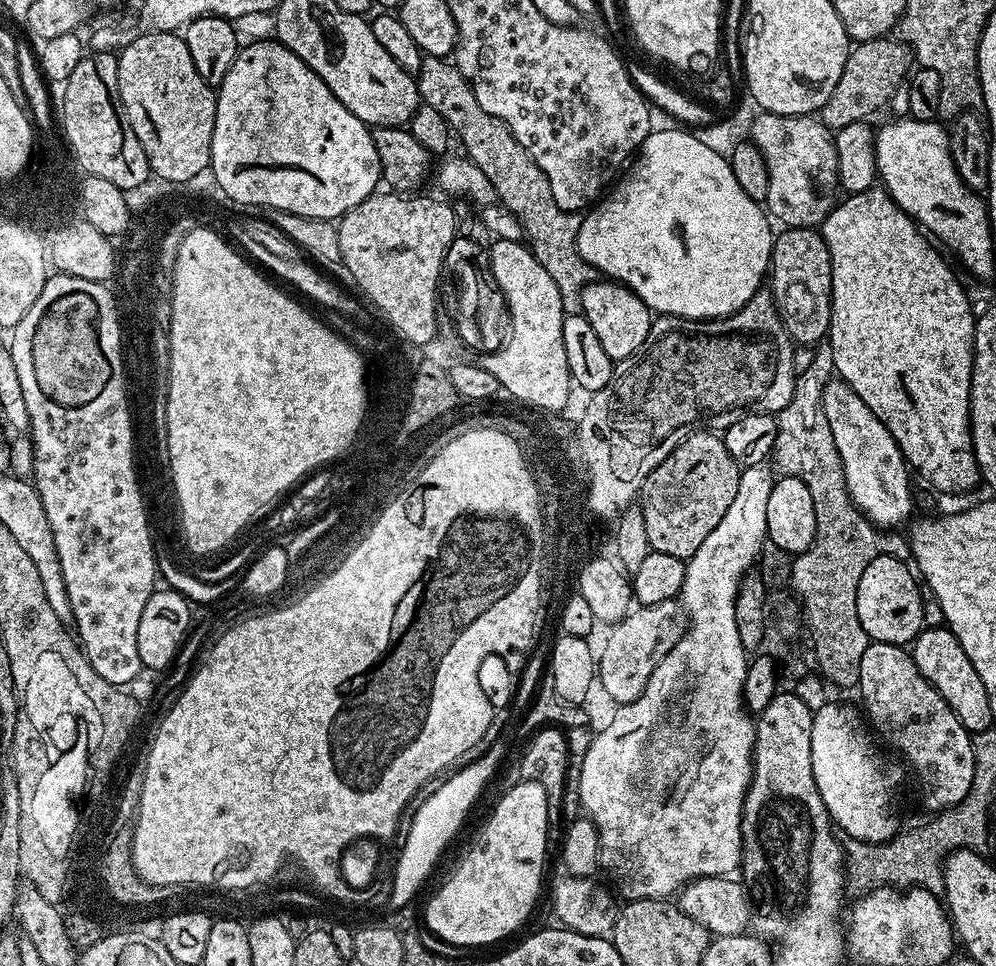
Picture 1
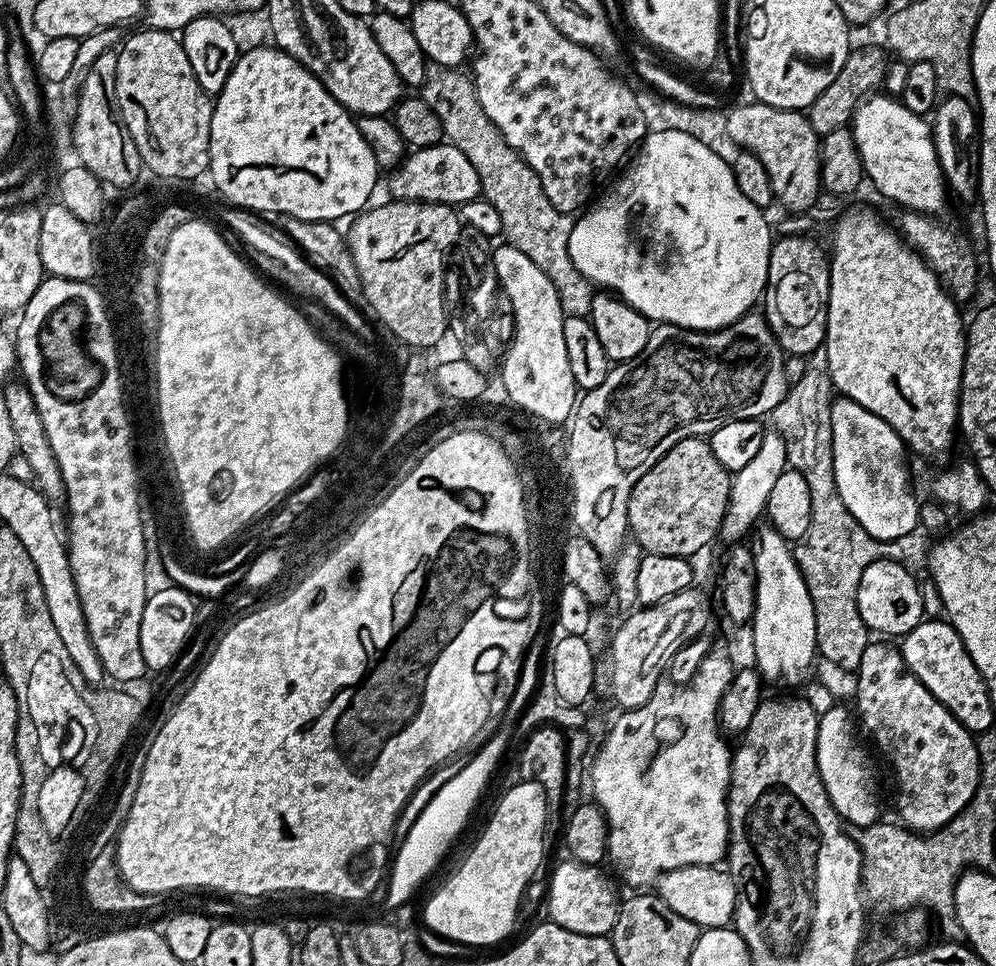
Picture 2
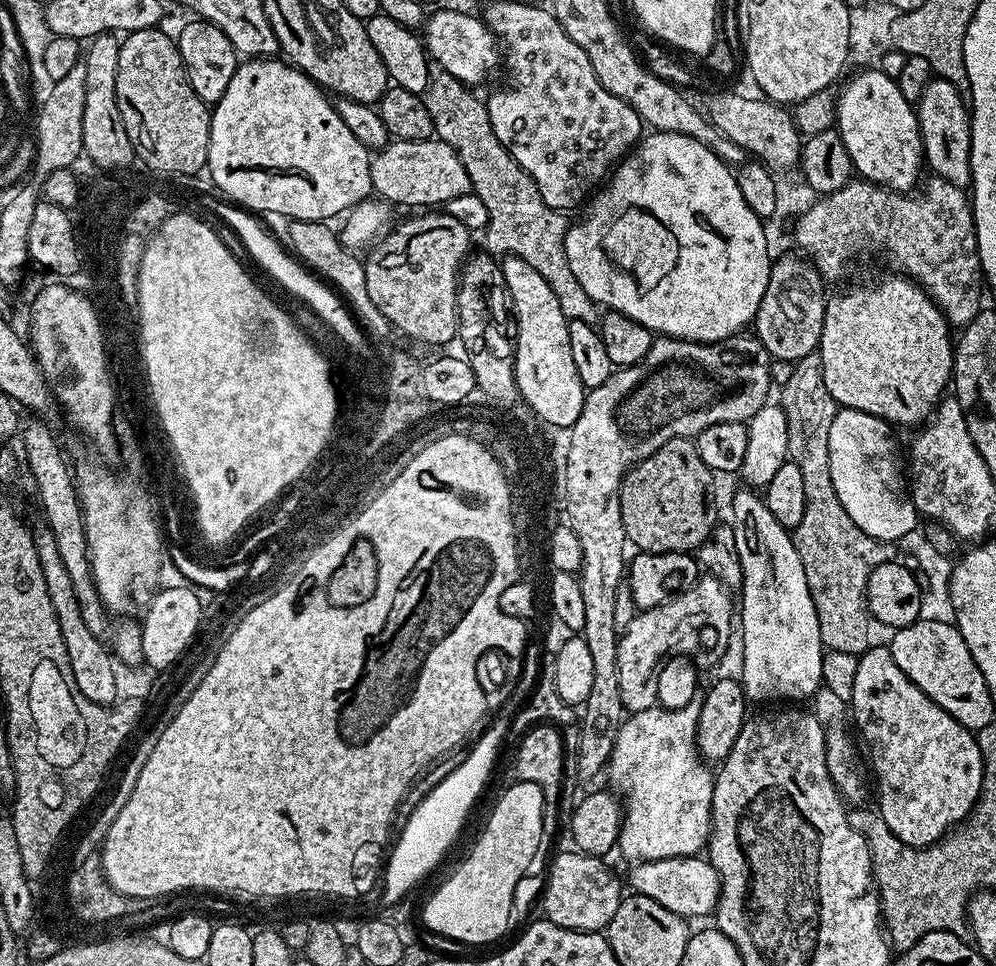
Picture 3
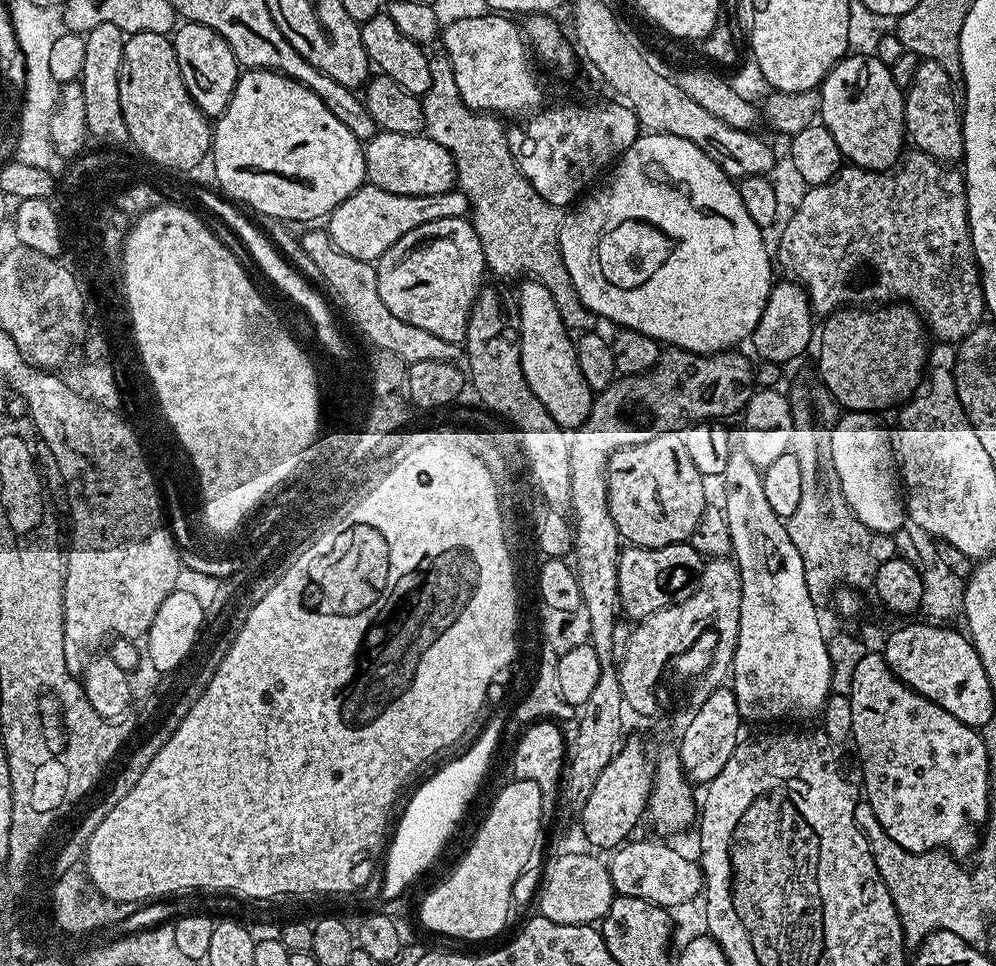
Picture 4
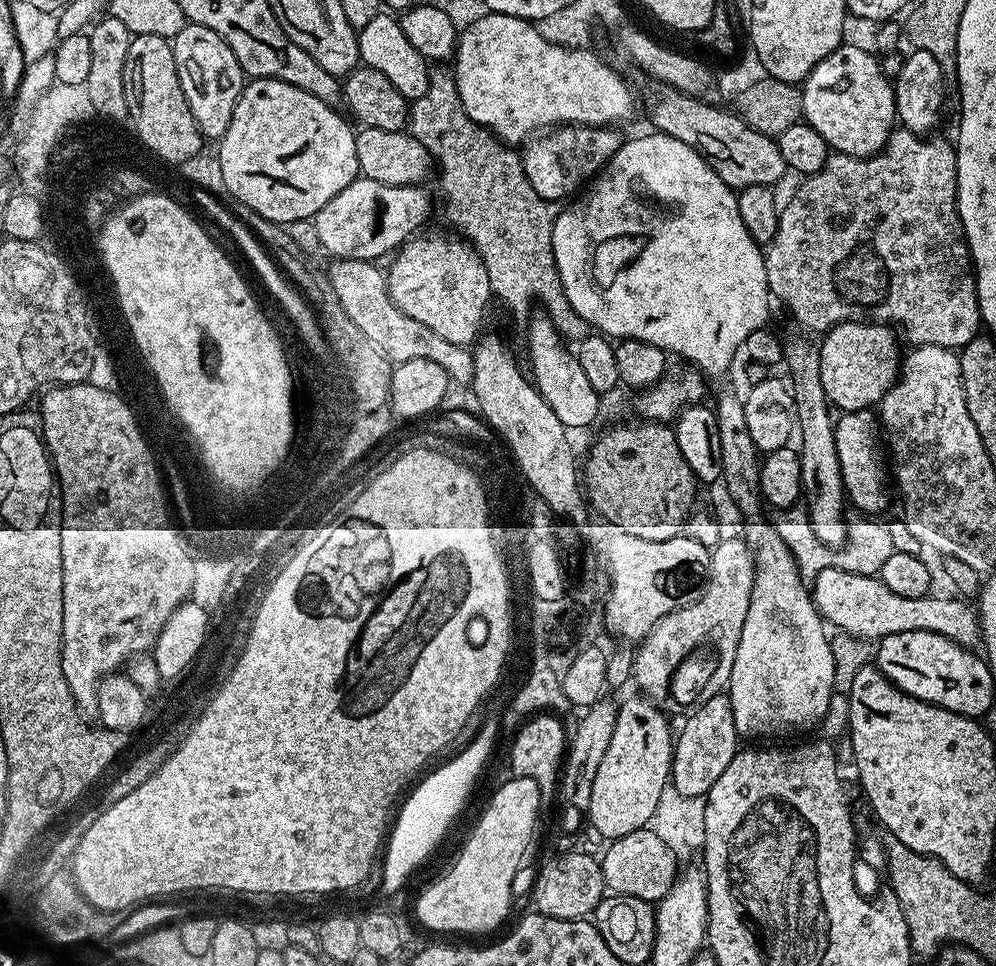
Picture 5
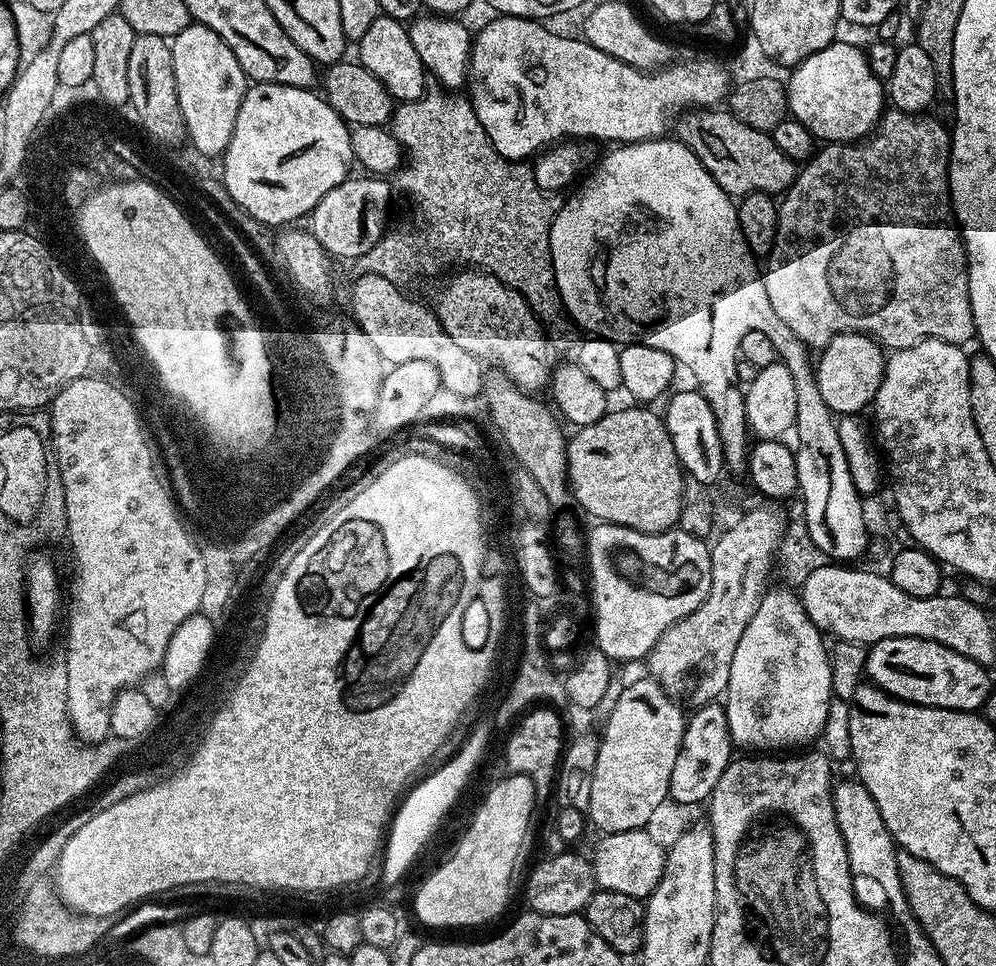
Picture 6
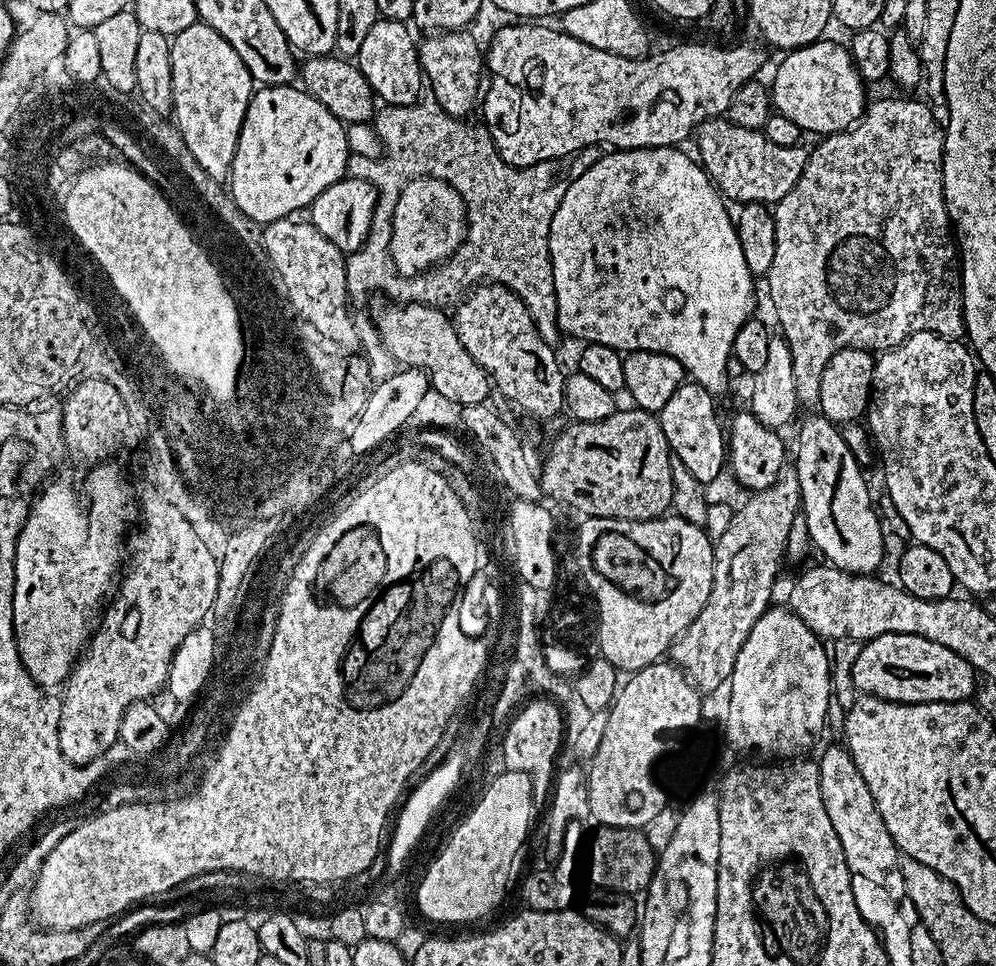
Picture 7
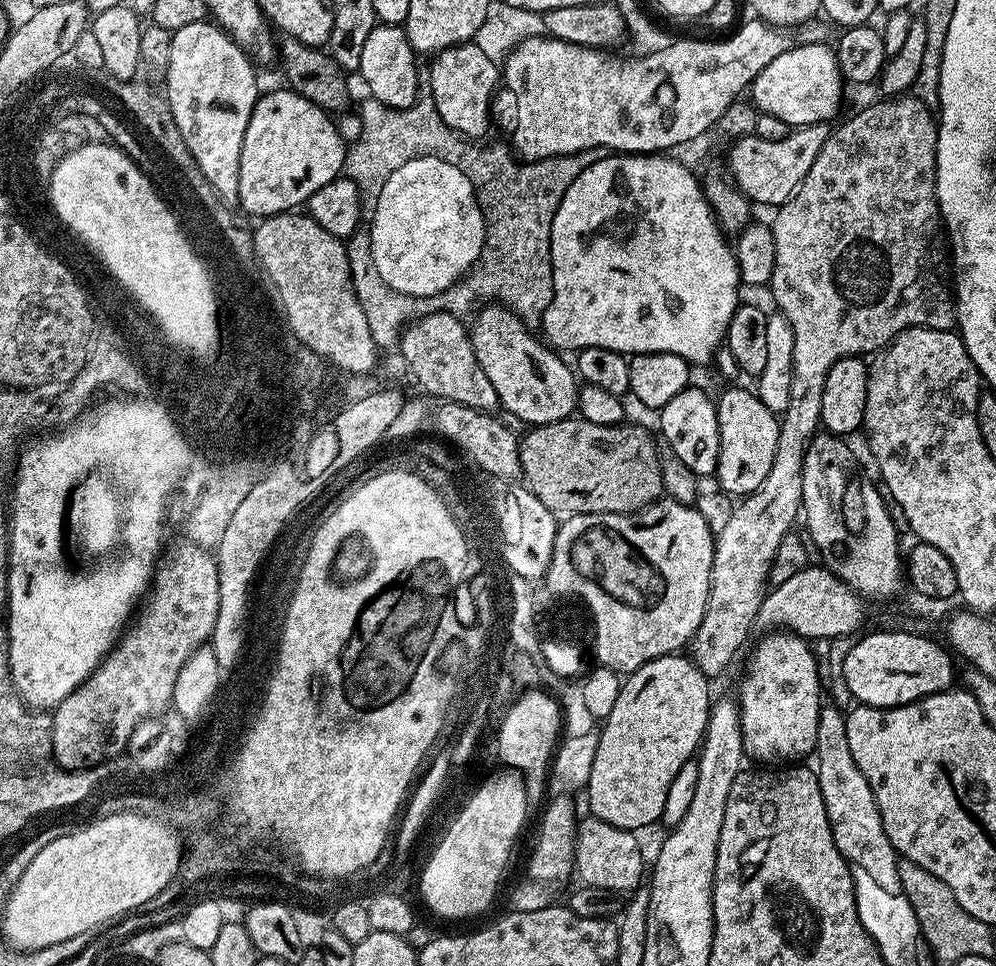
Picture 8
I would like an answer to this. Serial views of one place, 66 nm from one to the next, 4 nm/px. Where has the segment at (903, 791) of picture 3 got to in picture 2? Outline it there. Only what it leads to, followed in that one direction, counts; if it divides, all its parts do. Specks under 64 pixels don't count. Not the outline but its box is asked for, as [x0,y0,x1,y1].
[854,642,980,834]

